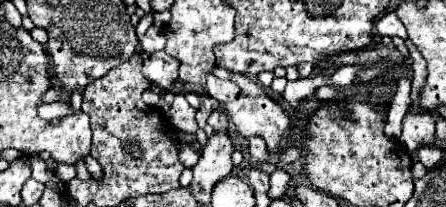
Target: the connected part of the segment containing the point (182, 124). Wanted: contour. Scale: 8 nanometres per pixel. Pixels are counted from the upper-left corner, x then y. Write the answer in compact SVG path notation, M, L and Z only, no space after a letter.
M176 94L174 104L172 104L170 110L166 112L166 118L168 118L168 122L170 122L174 128L178 128L178 130L182 130L182 132L186 132L186 134L196 134L198 124L196 124L196 120L194 120L194 114L196 114L196 110L186 102L184 94Z

